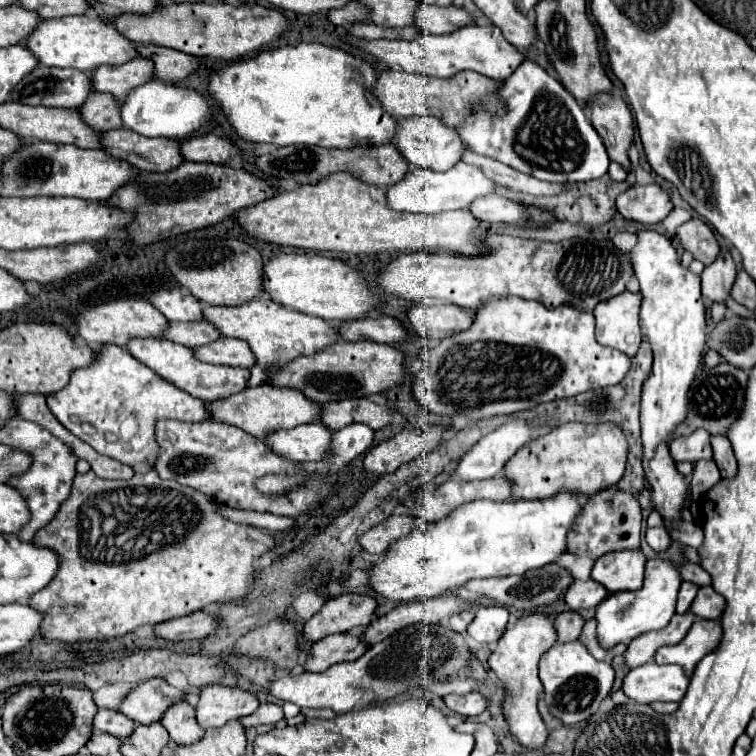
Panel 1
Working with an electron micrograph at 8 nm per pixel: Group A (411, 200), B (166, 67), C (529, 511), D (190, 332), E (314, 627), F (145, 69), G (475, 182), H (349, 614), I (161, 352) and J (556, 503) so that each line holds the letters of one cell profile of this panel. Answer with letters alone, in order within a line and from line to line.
A G
B
C J
D
E H
F
I

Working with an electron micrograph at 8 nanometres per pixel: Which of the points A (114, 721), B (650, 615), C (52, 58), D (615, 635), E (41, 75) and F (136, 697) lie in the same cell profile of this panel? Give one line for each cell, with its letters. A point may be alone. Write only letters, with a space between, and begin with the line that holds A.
A
B D
C
E
F

